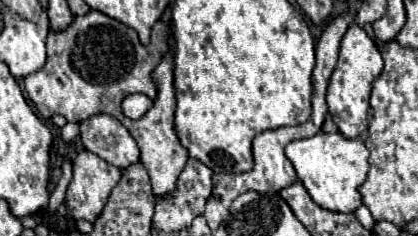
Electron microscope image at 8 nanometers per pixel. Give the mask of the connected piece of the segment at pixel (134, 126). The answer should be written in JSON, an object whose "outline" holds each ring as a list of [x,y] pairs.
{"outline":[[[169,40],[169,50],[165,54],[165,58],[159,62],[159,66],[153,70],[151,78],[155,78],[155,86],[157,86],[157,98],[153,100],[151,110],[147,110],[147,114],[143,114],[143,118],[139,120],[131,120],[125,116],[125,128],[129,130],[129,134],[135,138],[139,150],[141,150],[141,162],[145,164],[149,178],[151,178],[151,186],[153,186],[153,194],[155,196],[163,196],[163,194],[171,194],[175,190],[175,182],[179,172],[183,170],[189,154],[187,150],[179,144],[177,134],[175,134],[175,126],[173,126],[173,112],[175,112],[175,90],[173,90],[173,40]]]}

